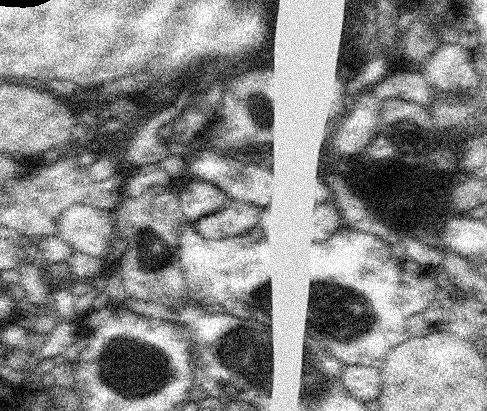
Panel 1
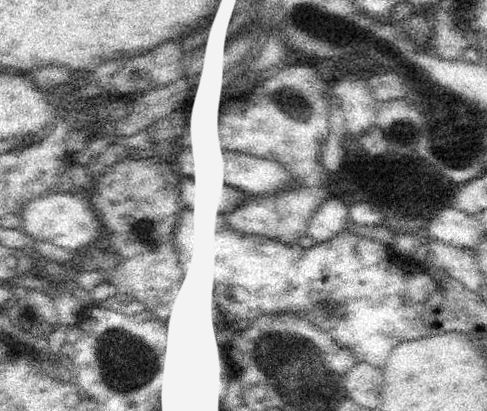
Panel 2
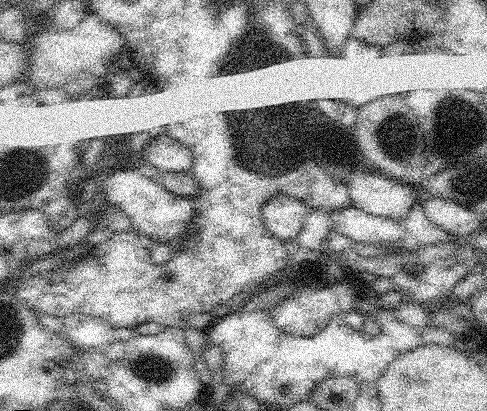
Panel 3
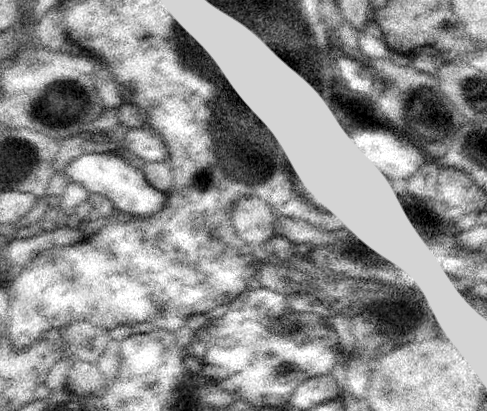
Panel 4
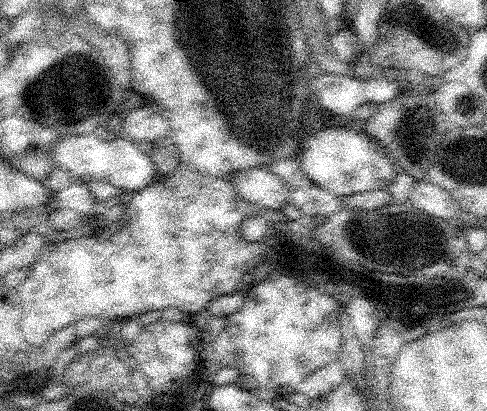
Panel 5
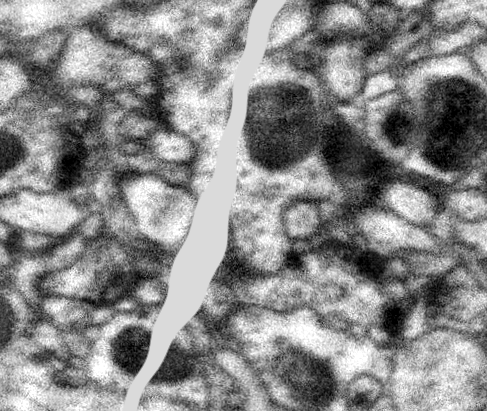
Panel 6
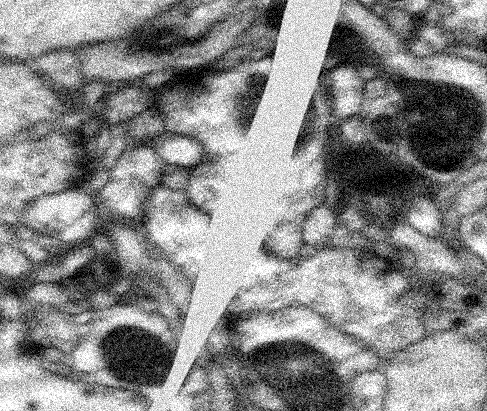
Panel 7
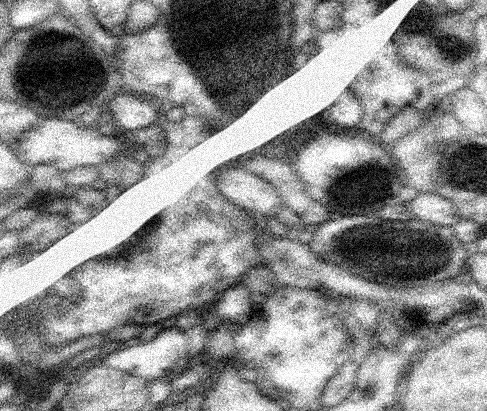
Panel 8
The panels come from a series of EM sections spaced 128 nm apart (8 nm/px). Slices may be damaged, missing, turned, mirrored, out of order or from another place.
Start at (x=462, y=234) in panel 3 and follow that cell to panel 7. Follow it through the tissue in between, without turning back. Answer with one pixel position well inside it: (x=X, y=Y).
(x=477, y=195)

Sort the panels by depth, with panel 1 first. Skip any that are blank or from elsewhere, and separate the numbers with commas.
1, 2, 7, 6, 3, 4, 5, 8

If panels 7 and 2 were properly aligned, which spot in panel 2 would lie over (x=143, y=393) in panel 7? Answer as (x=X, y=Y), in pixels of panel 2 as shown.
(x=127, y=393)

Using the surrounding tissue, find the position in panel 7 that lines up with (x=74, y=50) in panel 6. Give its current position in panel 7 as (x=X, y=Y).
(x=75, y=49)

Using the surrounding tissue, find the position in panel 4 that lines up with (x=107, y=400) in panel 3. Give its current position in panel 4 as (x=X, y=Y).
(x=89, y=405)

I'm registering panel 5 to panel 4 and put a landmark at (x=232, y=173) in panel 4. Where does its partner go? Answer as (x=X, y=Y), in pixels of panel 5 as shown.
(x=252, y=156)

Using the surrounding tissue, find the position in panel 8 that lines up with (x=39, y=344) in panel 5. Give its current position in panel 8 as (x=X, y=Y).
(x=53, y=362)

